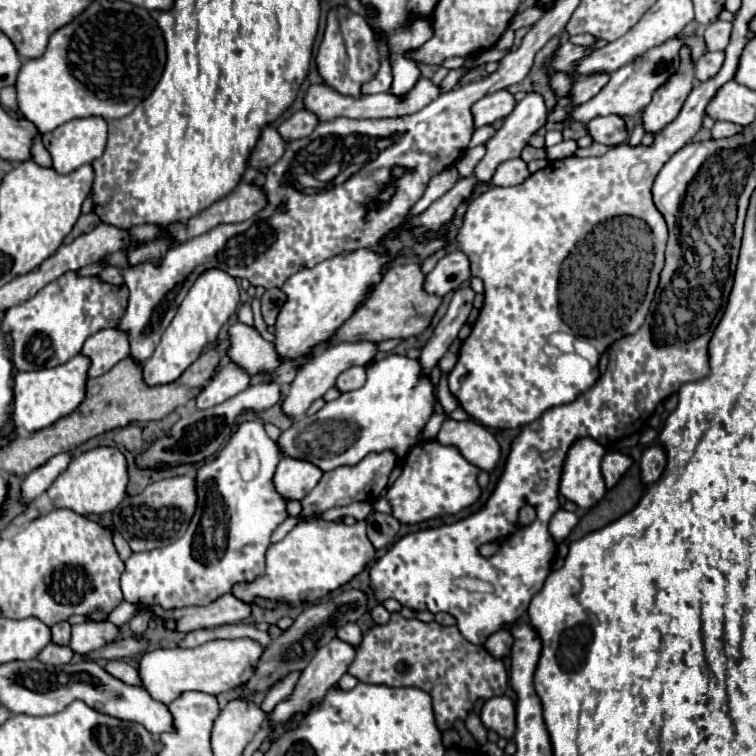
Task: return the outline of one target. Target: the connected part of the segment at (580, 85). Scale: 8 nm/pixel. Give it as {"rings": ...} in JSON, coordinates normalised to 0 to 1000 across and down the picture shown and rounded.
{"rings":[[[779,98],[766,103],[758,114],[755,114],[755,140],[771,138],[776,132],[782,132],[800,111],[806,108],[806,98]]]}

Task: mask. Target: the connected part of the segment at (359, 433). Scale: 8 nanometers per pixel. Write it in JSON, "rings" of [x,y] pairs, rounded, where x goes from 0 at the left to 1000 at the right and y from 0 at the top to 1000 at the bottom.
{"rings":[[[520,468],[485,481],[485,505],[480,513],[454,519],[414,550],[401,550],[388,558],[372,571],[366,590],[374,603],[406,608],[427,624],[448,616],[467,616],[488,598],[520,595],[533,606],[552,587],[552,574],[570,553],[573,532],[573,511],[565,497],[557,497],[554,479]]]}

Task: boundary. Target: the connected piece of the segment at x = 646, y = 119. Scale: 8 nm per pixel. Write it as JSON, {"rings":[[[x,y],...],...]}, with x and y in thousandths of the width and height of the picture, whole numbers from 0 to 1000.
{"rings":[[[909,61],[898,66],[898,82],[903,82],[903,87],[898,87],[898,98],[888,98],[888,108],[882,108],[882,114],[872,114],[872,119],[864,124],[861,140],[851,146],[851,167],[856,175],[874,175],[898,151],[906,130],[917,116],[919,95],[914,66],[909,66]]]}

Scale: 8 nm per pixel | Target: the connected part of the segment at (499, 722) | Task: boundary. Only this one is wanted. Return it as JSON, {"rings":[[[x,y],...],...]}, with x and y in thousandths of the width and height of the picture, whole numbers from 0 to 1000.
{"rings":[[[673,921],[647,923],[636,937],[636,958],[644,966],[655,966],[663,976],[676,979],[681,971],[681,931]]]}

